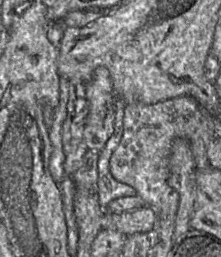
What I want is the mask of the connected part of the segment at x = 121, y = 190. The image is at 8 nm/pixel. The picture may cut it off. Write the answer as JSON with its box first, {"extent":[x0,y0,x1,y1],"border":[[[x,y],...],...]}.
{"extent":[97,97,137,209],"border":[[[115,97],[115,129],[107,141],[105,147],[99,152],[97,194],[99,205],[105,209],[115,199],[121,197],[137,196],[136,190],[114,179],[109,169],[109,161],[112,153],[118,146],[122,133],[122,108],[124,104]]]}

